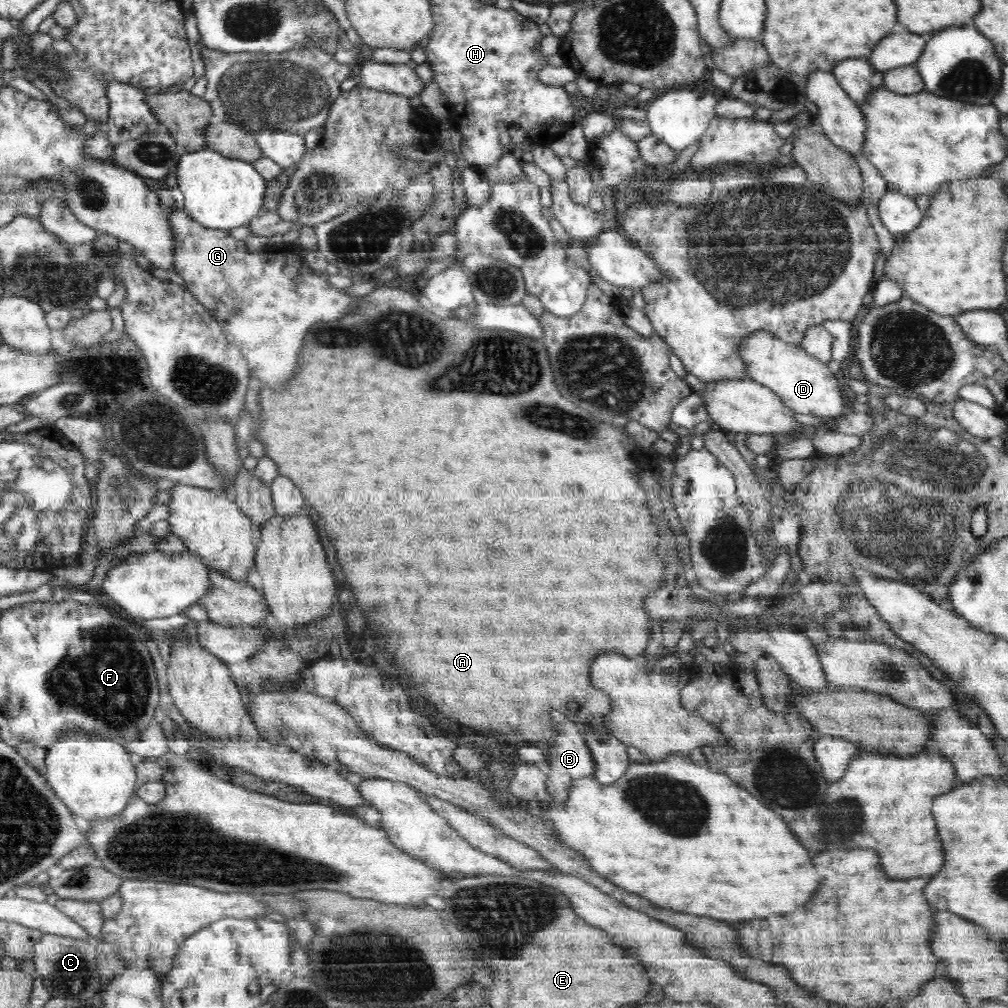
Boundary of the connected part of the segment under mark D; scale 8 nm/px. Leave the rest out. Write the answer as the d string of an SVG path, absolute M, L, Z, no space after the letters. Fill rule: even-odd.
M762 330L762 334L749 334L740 344L742 360L748 370L748 378L774 391L786 406L798 414L812 416L838 416L844 408L838 380L827 363L810 357L802 347Z

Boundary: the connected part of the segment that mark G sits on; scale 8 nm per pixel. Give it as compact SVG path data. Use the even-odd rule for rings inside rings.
M177 165L176 170L172 170L165 178L168 180L168 187L172 188L171 194L175 204L168 217L174 239L172 271L182 277L193 297L208 308L212 316L216 316L224 335L231 343L238 345L243 358L250 365L251 372L258 374L260 383L274 391L283 389L298 368L296 356L311 326L344 316L354 306L354 298L340 294L338 288L330 286L324 278L318 278L314 270L306 266L304 260L298 260L290 252L276 252L266 246L266 252L262 254L249 253L244 240L234 239L228 230L211 229L190 219L184 211L183 194L177 182Z

